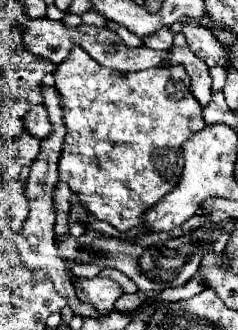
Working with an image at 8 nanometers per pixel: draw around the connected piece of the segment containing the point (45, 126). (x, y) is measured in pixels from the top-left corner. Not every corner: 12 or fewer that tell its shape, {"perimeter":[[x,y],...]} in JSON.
{"perimeter":[[44,105],[24,115],[24,129],[36,139],[48,137],[52,125]]}

